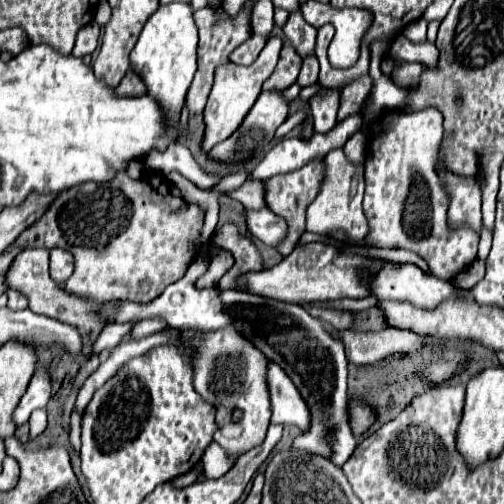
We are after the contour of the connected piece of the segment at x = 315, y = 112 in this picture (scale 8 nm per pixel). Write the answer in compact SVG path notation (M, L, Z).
M322 88L310 100L310 112L314 118L316 132L330 132L334 128L338 104L340 104L340 92L332 90L332 88Z

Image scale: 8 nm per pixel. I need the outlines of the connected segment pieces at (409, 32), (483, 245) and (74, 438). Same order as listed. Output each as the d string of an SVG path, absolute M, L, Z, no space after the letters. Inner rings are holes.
M420 18L418 22L412 22L410 26L406 26L406 30L402 32L410 42L422 42L426 38L426 20Z
M482 226L482 230L480 230L480 250L478 250L478 258L486 260L488 252L490 252L490 244L492 244L492 232L486 230L486 226Z
M72 410L72 416L70 416L70 442L72 442L72 448L76 452L80 450L80 420L82 420L82 414L78 410Z

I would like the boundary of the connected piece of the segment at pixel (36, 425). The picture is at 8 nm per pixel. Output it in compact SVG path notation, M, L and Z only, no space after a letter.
M44 408L35 410L30 416L29 420L29 436L32 438L36 438L36 436L40 436L47 427L47 413Z

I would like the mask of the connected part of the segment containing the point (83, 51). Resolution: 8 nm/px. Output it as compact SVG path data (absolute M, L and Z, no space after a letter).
M96 22L86 24L80 34L76 36L76 46L72 50L72 56L86 56L92 54L98 46L98 34L100 34L100 26Z

